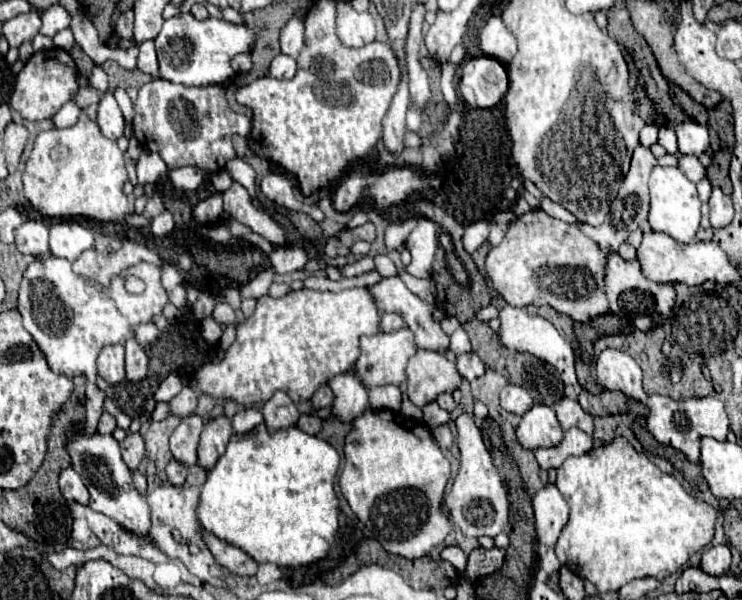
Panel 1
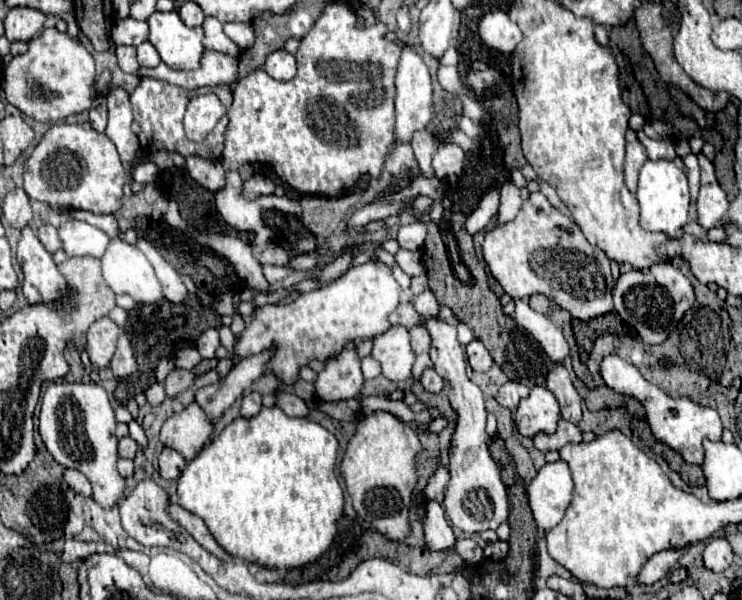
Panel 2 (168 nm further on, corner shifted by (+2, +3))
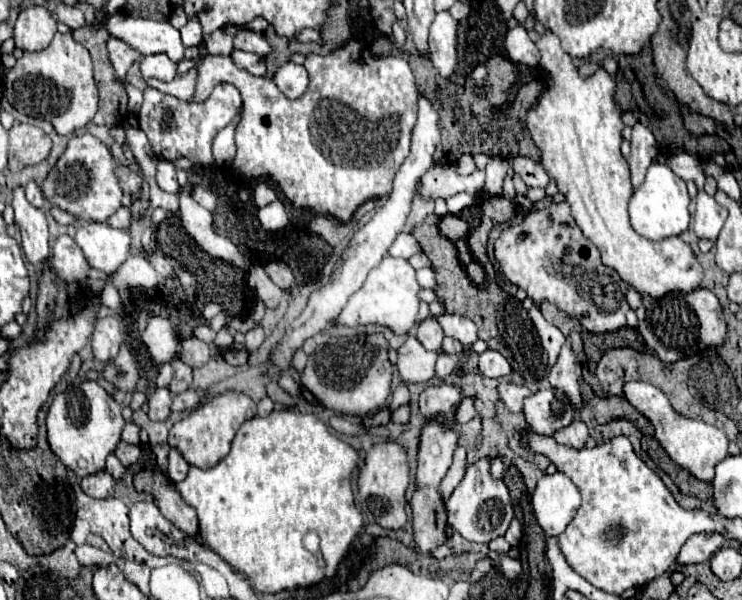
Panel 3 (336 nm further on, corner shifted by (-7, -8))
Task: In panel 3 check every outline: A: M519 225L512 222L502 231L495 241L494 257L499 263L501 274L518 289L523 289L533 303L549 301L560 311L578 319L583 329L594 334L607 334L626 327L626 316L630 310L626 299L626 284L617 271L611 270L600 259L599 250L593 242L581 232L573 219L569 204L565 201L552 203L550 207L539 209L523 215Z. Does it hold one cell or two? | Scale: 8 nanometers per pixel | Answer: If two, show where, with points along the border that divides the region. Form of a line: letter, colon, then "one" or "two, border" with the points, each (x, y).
A: one

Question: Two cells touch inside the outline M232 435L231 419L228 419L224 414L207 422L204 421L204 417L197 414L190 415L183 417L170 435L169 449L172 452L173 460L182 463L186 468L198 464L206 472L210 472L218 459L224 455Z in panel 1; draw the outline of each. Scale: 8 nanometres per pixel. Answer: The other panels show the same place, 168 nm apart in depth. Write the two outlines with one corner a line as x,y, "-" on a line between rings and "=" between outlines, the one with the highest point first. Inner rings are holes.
197,414
182,418
170,435
169,449
173,460
186,468
197,464
197,448
204,425
204,417
=
224,414
205,422
197,448
197,464
199,467
210,472
218,459
224,455
232,435
231,419
228,419

